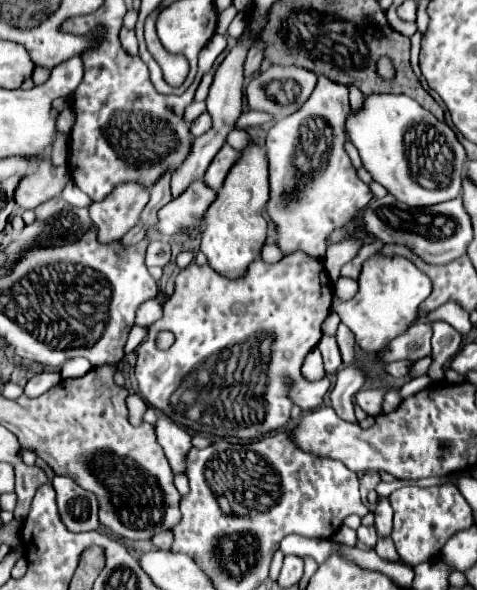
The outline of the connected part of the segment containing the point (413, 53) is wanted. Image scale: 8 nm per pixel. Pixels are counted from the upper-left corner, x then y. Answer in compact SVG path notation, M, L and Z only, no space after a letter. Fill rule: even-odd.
M417 32L417 34L413 34L413 36L410 37L410 41L411 41L411 48L410 48L410 65L412 67L412 70L414 71L414 73L416 74L416 76L418 76L418 79L421 83L421 85L423 86L423 88L437 101L437 103L439 104L439 102L443 102L443 100L441 100L441 97L431 88L429 88L426 80L424 79L421 70L420 70L420 66L419 66L419 53L420 53L420 47L421 47L421 39L422 36L420 34L420 32Z

